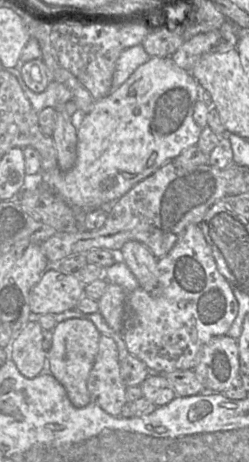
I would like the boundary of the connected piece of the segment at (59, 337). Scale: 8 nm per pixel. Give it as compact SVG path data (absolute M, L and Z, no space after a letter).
M72 318L58 322L52 334L52 348L47 353L50 372L64 386L75 407L86 407L92 402L87 382L98 353L101 333L90 320Z

